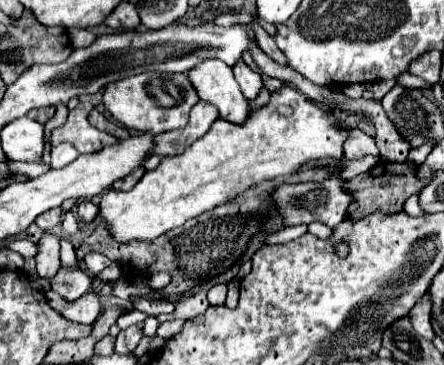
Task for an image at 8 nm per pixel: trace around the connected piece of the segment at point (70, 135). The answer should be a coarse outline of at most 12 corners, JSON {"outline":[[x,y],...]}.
{"outline":[[81,101],[67,121],[51,131],[51,145],[71,143],[95,153],[115,143],[113,135],[87,121],[93,105]]}

